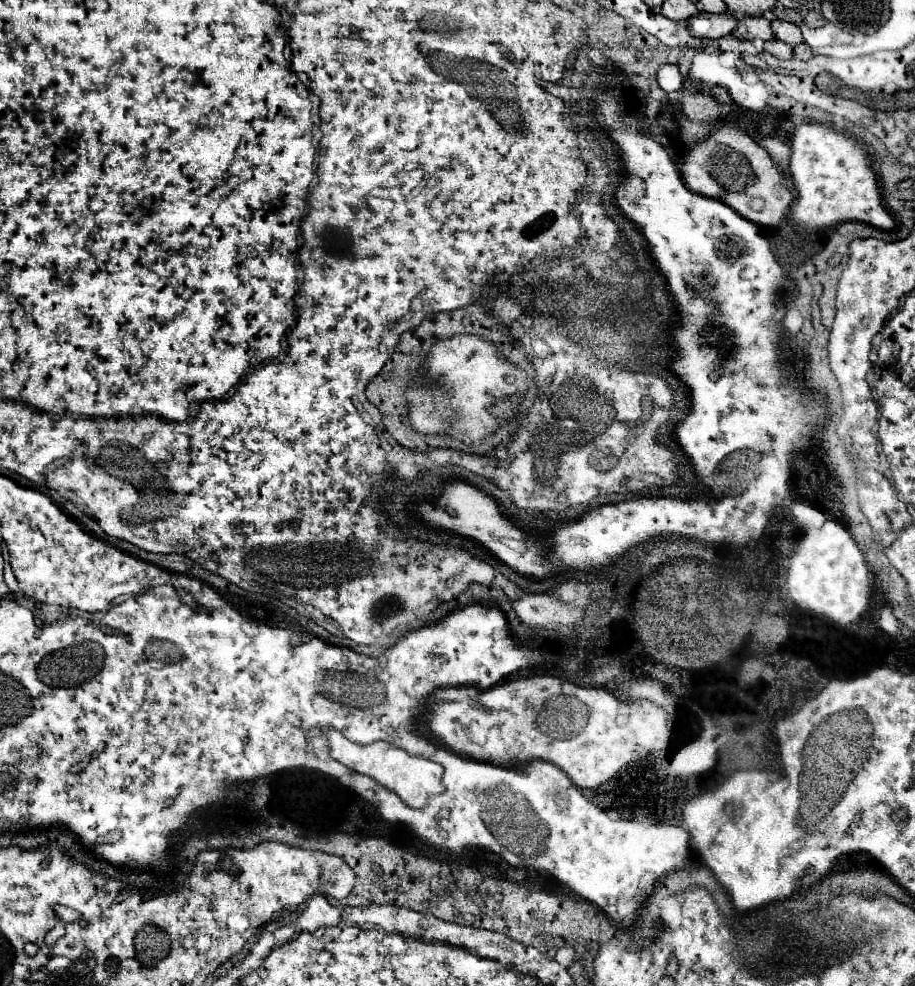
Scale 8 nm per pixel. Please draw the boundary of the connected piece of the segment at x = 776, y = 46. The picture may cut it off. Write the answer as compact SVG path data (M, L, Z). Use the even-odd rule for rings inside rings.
M769 40L763 44L763 50L781 58L781 60L787 60L787 58L793 58L793 48L785 42L777 42L777 40Z

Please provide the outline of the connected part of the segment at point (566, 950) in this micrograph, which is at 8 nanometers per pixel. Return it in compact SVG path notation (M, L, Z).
M563 946L563 948L559 948L559 950L557 950L557 956L555 956L555 960L557 960L561 966L565 966L565 968L571 966L573 958L575 958L573 946Z

